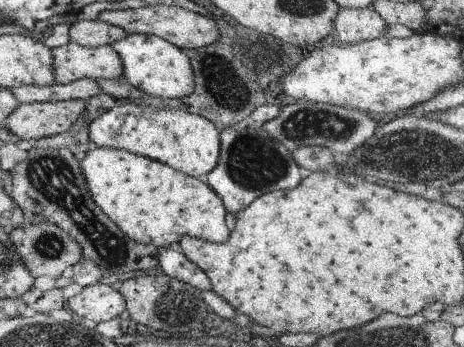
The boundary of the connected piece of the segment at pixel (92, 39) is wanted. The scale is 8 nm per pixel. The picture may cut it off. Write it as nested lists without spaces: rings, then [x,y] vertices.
[[[100,19],[74,20],[68,28],[70,41],[89,48],[111,46],[114,42],[130,35],[122,27]]]

